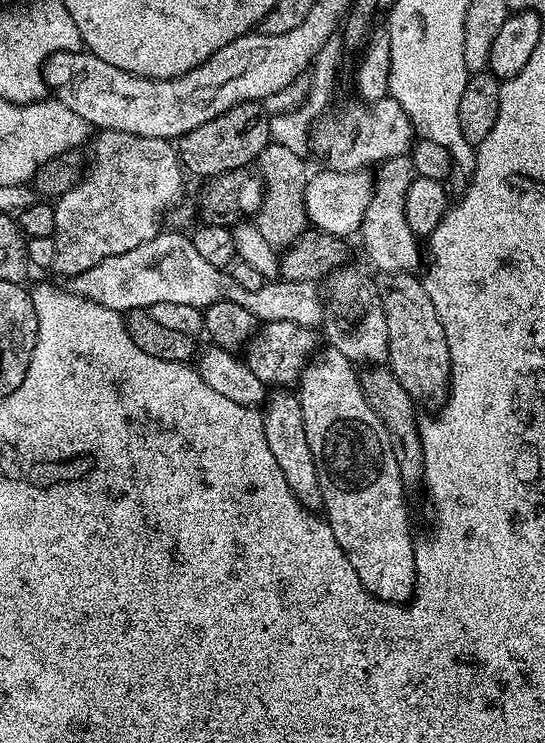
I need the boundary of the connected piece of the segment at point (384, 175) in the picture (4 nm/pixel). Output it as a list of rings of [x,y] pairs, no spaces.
[[[396,156],[392,160],[385,160],[379,165],[379,174],[375,177],[372,197],[369,200],[368,209],[365,210],[364,221],[358,231],[359,238],[364,239],[365,252],[372,259],[372,264],[378,271],[383,274],[394,272],[411,272],[417,271],[416,267],[422,264],[422,244],[416,236],[414,230],[410,230],[410,222],[406,218],[406,194],[410,190],[412,181],[416,179],[416,171],[412,168],[412,161],[408,156]]]

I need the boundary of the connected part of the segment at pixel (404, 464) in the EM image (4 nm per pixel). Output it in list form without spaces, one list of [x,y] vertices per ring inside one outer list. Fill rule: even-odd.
[[[368,366],[365,372],[359,373],[360,389],[374,414],[386,426],[386,434],[390,438],[390,450],[394,450],[394,458],[398,462],[398,470],[405,485],[419,485],[424,478],[424,451],[420,441],[420,420],[416,416],[417,405],[402,382],[387,366]],[[416,407],[416,408],[415,408]]]

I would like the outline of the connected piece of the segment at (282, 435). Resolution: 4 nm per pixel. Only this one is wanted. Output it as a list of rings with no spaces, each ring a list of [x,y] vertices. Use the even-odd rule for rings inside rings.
[[[292,390],[273,391],[263,405],[262,415],[270,454],[274,454],[274,462],[278,462],[290,490],[296,495],[302,507],[307,508],[309,512],[319,513],[324,499],[320,493],[314,454],[310,450],[310,442],[306,442],[306,418],[302,418],[299,395]]]

